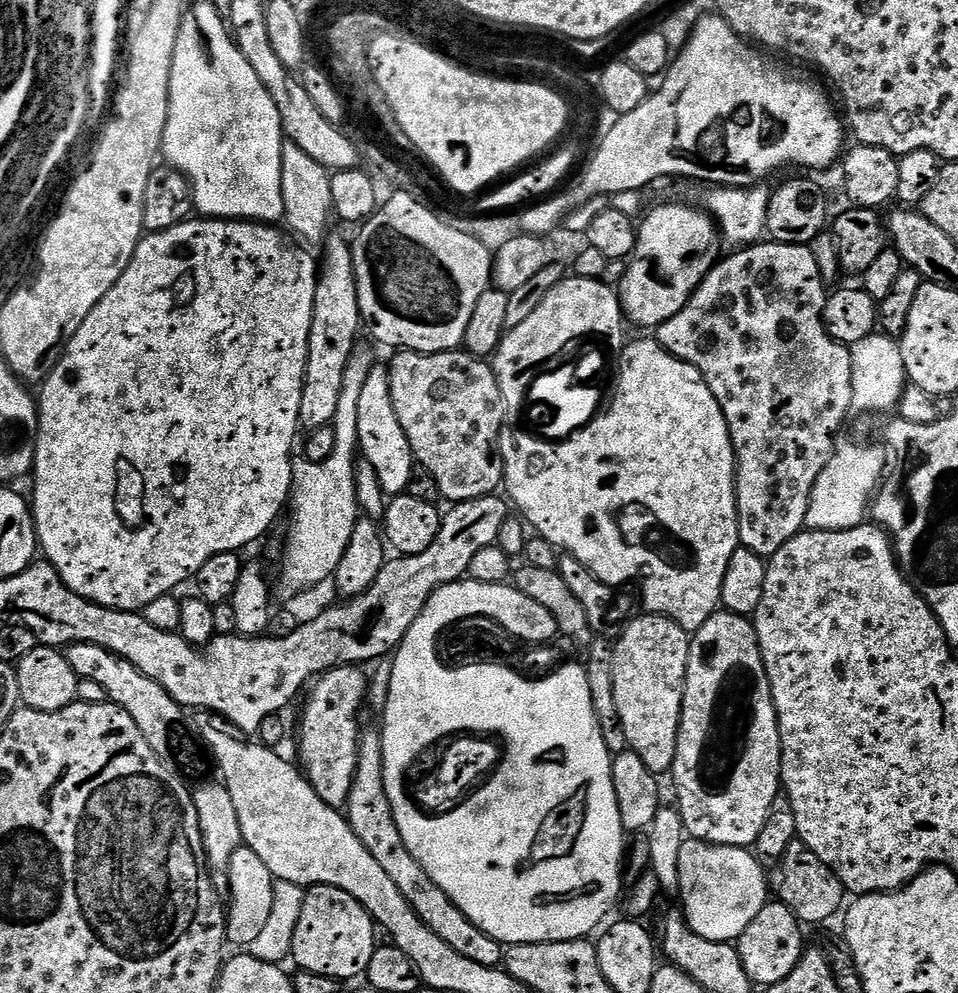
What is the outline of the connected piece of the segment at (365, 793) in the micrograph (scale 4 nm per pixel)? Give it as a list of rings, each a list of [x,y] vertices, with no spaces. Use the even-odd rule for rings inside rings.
[[[365,731],[360,738],[360,749],[358,750],[358,766],[354,774],[354,786],[350,786],[350,798],[346,809],[346,823],[358,834],[362,846],[386,870],[386,875],[394,881],[394,886],[402,890],[402,898],[412,904],[412,909],[446,942],[462,954],[462,958],[470,958],[473,962],[479,962],[481,966],[498,968],[504,962],[505,945],[492,936],[487,936],[458,906],[454,906],[452,899],[438,887],[422,870],[420,863],[406,850],[406,842],[402,842],[402,834],[398,834],[398,826],[394,822],[394,812],[390,810],[390,802],[386,798],[386,782],[384,781],[384,767],[382,766],[382,742],[379,731]]]

